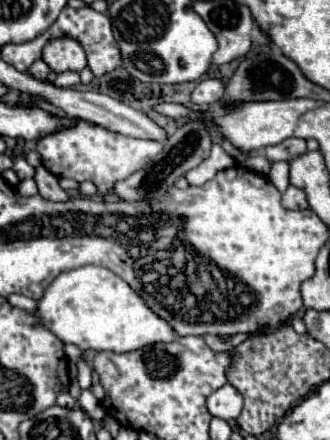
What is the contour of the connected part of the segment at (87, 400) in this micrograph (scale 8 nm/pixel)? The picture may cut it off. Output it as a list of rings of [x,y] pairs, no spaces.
[[[83,390],[83,392],[81,392],[79,404],[81,404],[81,408],[83,408],[95,422],[105,422],[107,416],[109,416],[109,414],[105,412],[105,408],[101,406],[101,402],[99,402],[89,390]]]

